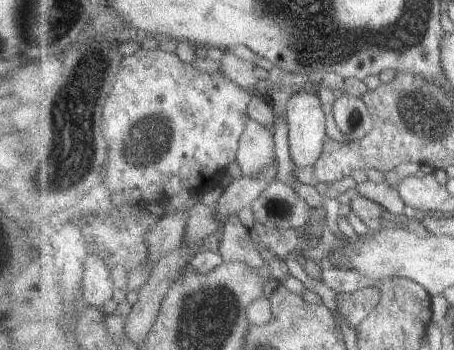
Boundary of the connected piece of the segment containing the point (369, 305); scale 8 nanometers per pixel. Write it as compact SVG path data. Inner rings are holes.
M369 286L353 293L338 294L335 303L340 315L349 322L351 328L356 329L372 314L381 298L382 291L378 287Z

